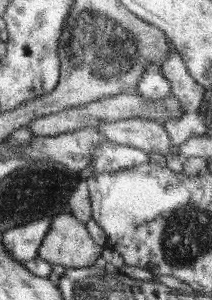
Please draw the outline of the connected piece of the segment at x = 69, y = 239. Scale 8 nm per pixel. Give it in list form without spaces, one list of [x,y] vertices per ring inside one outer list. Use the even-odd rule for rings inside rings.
[[[71,213],[51,219],[38,256],[68,268],[89,267],[100,258],[103,247],[94,242],[86,224]]]

